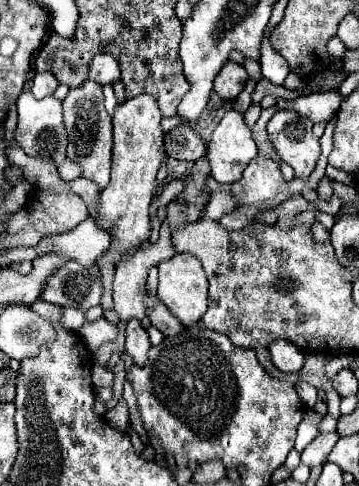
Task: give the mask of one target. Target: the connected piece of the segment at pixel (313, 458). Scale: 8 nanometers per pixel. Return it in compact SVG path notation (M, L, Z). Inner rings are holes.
M320 433L304 451L302 451L302 463L308 467L318 467L326 463L326 457L334 449L338 441L338 433Z

